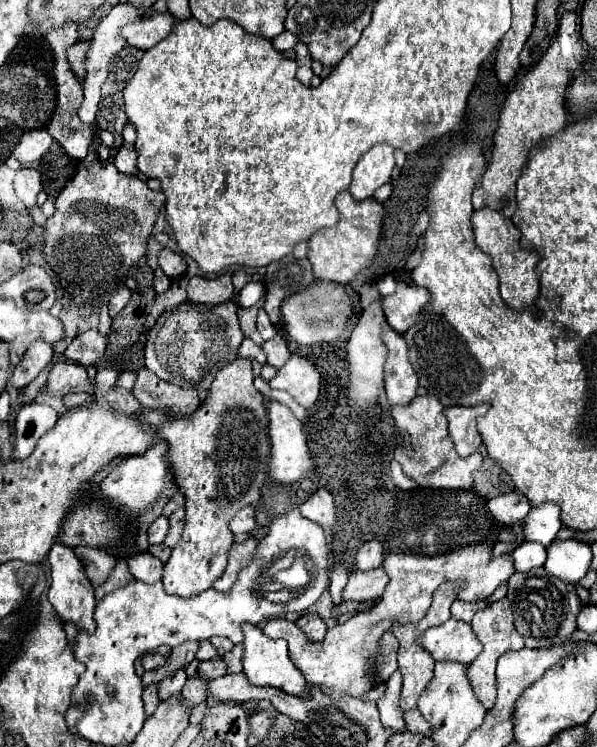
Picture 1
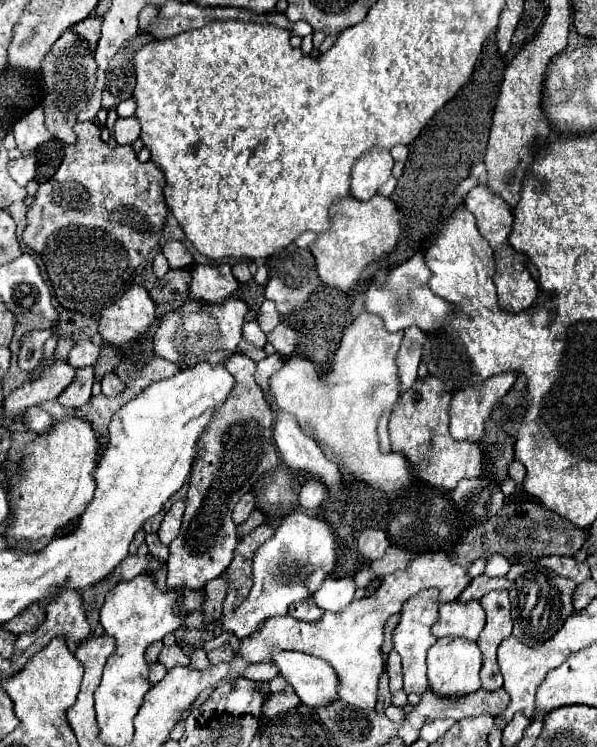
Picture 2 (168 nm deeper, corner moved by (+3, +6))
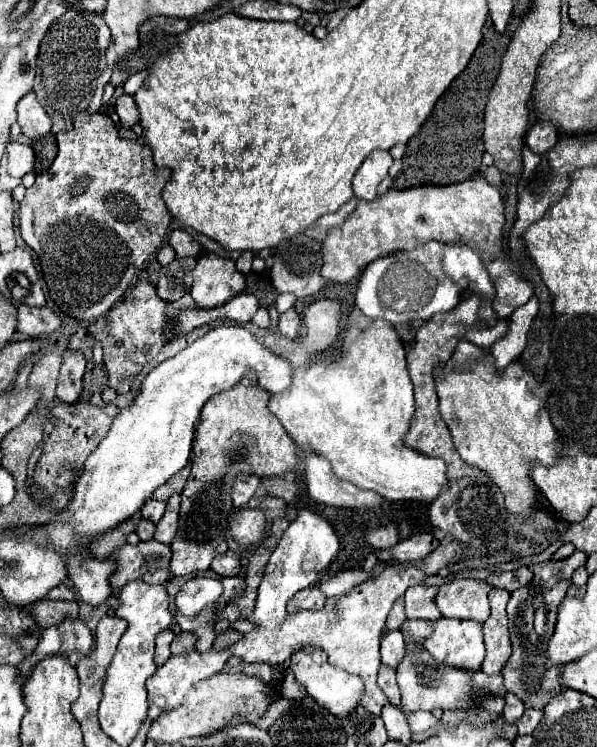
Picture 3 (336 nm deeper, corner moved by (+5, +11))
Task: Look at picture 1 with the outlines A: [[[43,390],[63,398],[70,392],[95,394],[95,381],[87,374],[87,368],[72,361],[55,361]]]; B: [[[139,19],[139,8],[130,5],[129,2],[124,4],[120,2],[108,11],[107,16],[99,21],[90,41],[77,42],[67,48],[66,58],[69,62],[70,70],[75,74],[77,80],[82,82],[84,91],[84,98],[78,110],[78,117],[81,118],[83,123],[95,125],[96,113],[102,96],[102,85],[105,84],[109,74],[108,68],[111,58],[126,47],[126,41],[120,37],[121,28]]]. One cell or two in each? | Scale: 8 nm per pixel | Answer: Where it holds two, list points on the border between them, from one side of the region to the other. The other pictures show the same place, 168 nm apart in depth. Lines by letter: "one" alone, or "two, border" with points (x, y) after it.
A: one
B: two, border (89, 41), (89, 46), (84, 56), (85, 74), (82, 81)

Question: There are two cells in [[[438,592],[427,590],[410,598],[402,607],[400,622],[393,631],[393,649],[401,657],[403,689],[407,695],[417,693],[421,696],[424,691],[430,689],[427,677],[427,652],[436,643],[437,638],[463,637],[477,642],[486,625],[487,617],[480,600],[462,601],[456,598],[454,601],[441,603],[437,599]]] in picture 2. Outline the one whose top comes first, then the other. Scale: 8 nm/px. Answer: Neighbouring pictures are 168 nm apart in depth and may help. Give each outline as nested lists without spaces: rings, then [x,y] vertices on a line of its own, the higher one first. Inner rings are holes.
[[[427,590],[426,592],[420,592],[418,596],[410,598],[402,607],[400,622],[393,631],[393,649],[401,657],[403,689],[407,695],[417,693],[421,696],[424,691],[430,689],[427,677],[427,652],[437,640],[431,630],[432,625],[439,616],[438,592],[437,590]]]
[[[456,598],[447,603],[440,602],[439,616],[431,631],[437,638],[463,637],[477,642],[486,621],[480,600],[462,601]]]

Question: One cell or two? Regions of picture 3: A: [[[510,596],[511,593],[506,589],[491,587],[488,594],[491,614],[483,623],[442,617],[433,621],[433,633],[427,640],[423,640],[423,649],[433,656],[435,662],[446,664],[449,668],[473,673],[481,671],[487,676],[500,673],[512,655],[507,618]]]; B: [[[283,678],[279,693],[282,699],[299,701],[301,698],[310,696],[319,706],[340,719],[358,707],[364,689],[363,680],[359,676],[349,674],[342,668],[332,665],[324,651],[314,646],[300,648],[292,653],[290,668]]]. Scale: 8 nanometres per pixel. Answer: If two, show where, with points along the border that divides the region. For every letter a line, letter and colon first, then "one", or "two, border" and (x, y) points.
A: two, border (482, 623), (481, 632), (484, 657), (479, 670)
B: two, border (289, 669), (294, 678), (305, 689), (307, 695)

